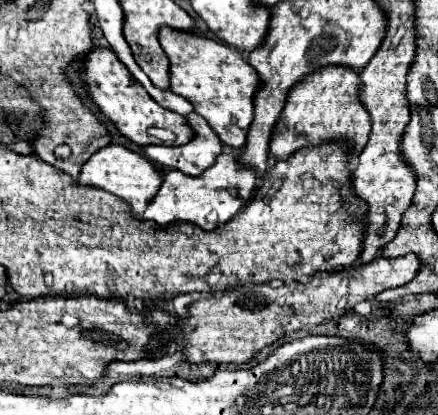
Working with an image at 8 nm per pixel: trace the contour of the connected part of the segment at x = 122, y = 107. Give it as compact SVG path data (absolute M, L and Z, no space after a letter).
M96 47L86 59L82 77L88 83L92 101L116 125L116 129L124 137L128 137L132 143L136 143L140 147L154 143L154 137L148 135L150 127L160 127L160 129L168 129L168 131L176 133L176 145L184 145L194 137L194 131L190 129L186 117L176 115L174 111L168 111L168 109L160 107L158 103L152 103L152 99L148 99L148 93L144 91L144 87L140 87L140 83L136 83L136 79L132 79L132 73L116 59L114 51L106 49L106 47Z

